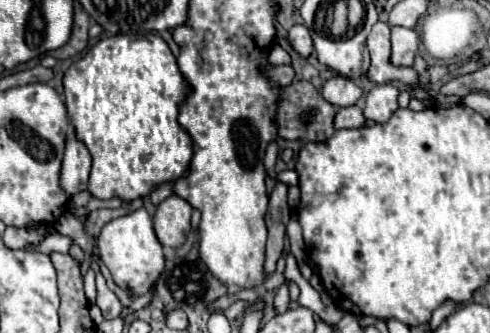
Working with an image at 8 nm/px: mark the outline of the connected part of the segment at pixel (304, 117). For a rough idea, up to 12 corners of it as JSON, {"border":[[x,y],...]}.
{"border":[[307,81],[281,87],[277,133],[325,141],[337,107]]}

